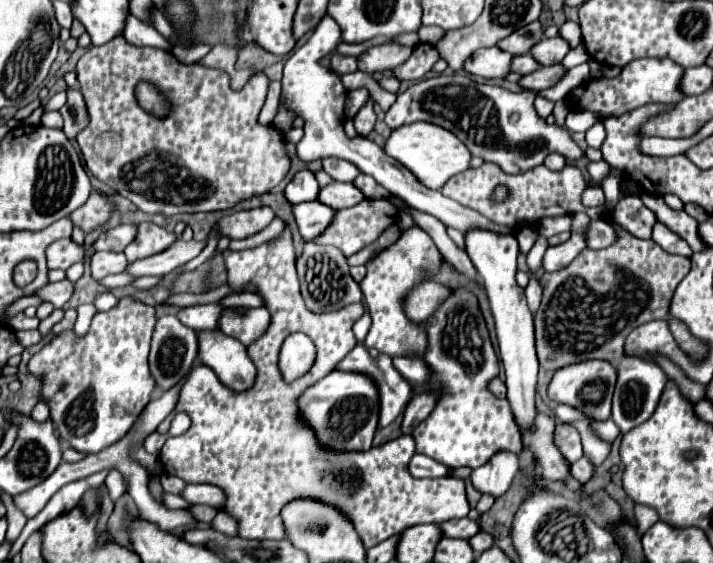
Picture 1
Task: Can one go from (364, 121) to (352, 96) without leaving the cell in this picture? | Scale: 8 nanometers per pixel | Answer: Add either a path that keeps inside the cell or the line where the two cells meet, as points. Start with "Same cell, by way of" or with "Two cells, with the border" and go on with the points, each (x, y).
Two cells, with the border (353, 120), (353, 117), (359, 113), (362, 106), (365, 106), (368, 98), (370, 98)

